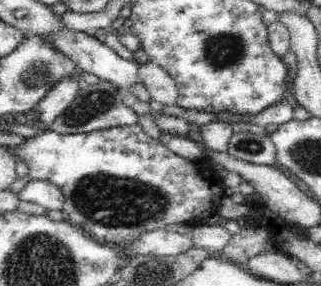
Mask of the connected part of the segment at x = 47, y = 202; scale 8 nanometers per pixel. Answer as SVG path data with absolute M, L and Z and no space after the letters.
M30 180L18 195L21 201L35 202L47 211L66 209L63 191L49 181Z

